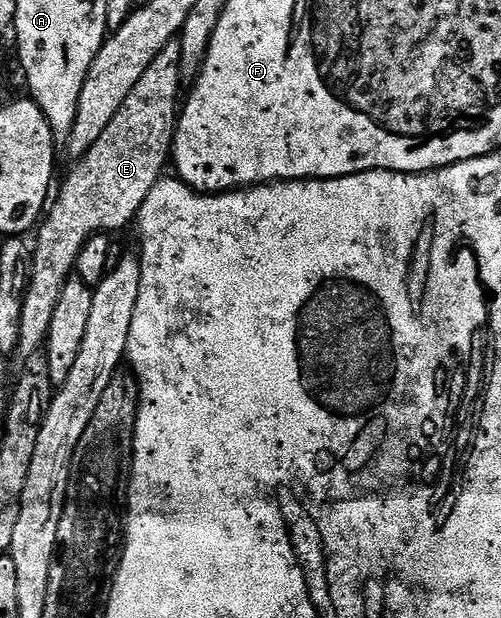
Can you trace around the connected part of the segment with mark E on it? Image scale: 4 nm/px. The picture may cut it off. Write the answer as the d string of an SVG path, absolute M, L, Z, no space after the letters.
M175 39L168 43L168 47L164 47L164 51L160 51L160 55L156 55L156 59L152 59L152 63L148 63L148 71L140 75L140 83L132 87L120 111L112 115L112 123L104 127L104 135L100 135L100 139L96 139L96 143L92 143L90 150L75 164L78 166L67 175L58 198L56 193L48 212L41 218L36 229L38 238L35 239L34 245L32 241L30 282L24 295L24 311L20 311L20 339L16 350L19 358L30 357L45 346L48 327L52 325L52 314L56 311L60 291L77 270L78 256L84 243L88 243L90 237L113 234L113 229L122 229L129 221L131 224L137 218L144 199L148 199L148 191L152 191L154 184L163 176L162 168L168 165L168 158L172 153L174 130L180 112L178 83L182 80L180 43Z

